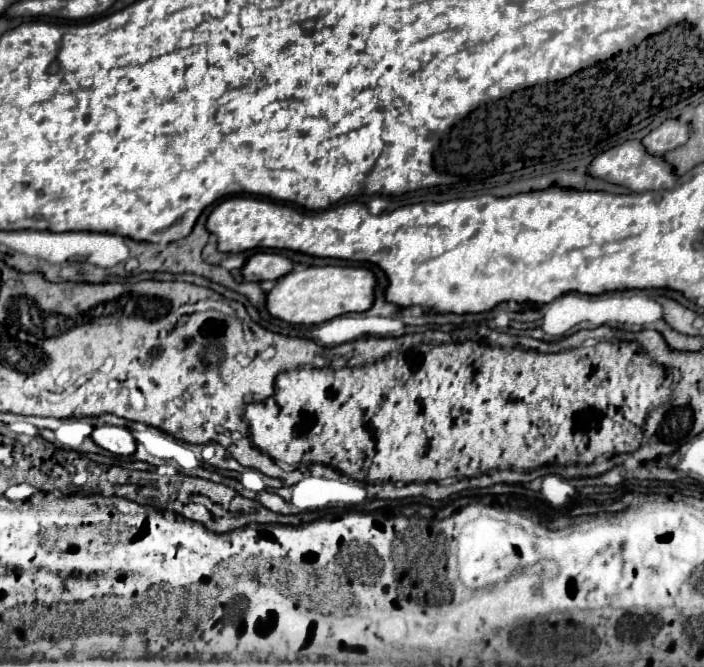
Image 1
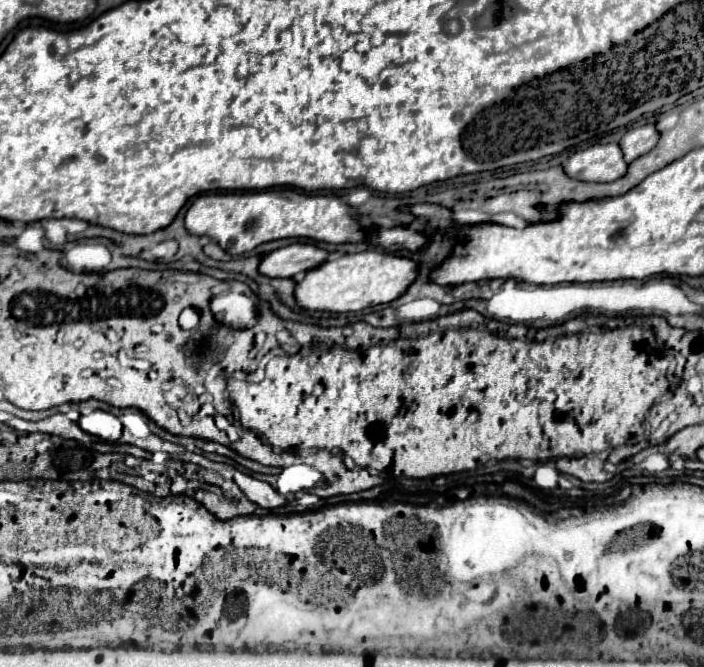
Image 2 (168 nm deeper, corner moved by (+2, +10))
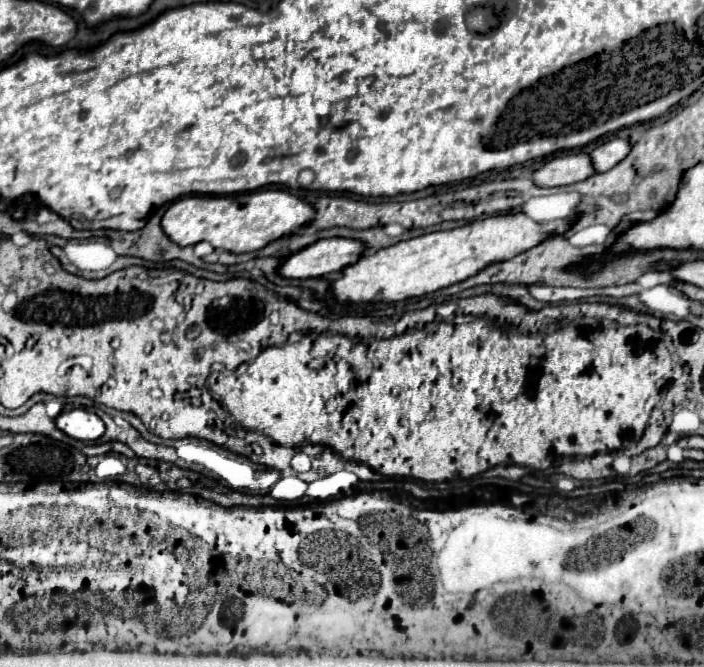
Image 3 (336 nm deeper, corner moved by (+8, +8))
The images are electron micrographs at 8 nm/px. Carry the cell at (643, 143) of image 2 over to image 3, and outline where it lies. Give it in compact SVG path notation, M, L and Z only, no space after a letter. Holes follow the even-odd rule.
M613 138L607 140L603 144L599 144L595 150L589 152L591 156L591 164L595 168L595 172L607 172L611 170L615 164L619 164L619 160L623 160L623 156L627 156L627 152L631 150L631 144L627 138Z

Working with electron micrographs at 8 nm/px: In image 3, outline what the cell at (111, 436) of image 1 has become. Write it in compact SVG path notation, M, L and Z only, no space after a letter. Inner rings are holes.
M71 408L71 410L65 410L61 412L57 418L55 418L55 426L75 438L75 440L85 440L85 442L91 442L91 440L99 440L105 432L105 424L103 420L93 414L93 412L87 412L83 408Z

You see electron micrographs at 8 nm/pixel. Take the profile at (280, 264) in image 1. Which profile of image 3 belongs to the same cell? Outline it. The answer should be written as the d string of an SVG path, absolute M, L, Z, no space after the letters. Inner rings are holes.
M327 238L285 258L279 272L285 278L321 278L355 264L363 252L365 244L359 240Z

